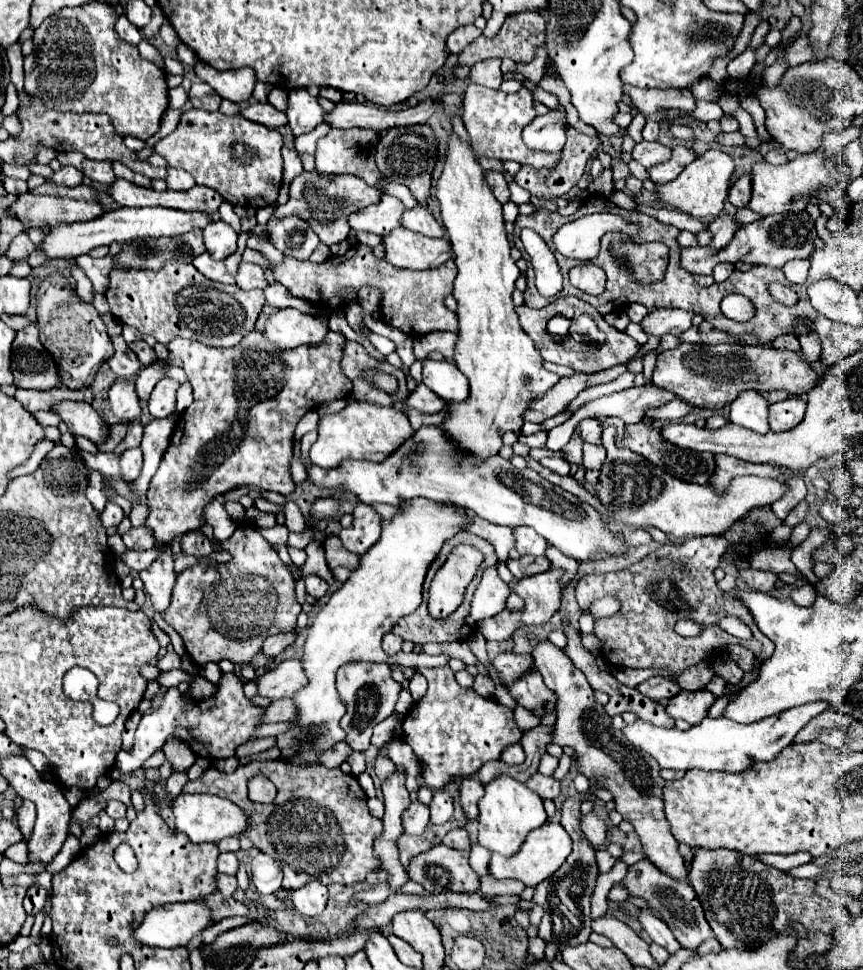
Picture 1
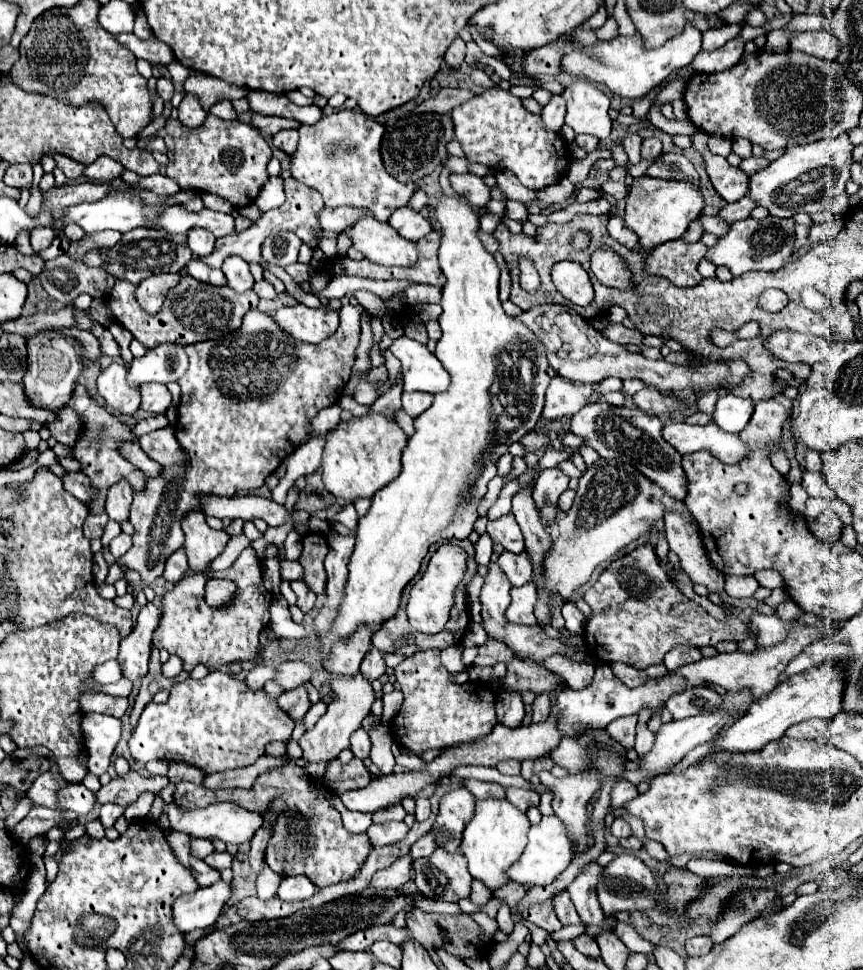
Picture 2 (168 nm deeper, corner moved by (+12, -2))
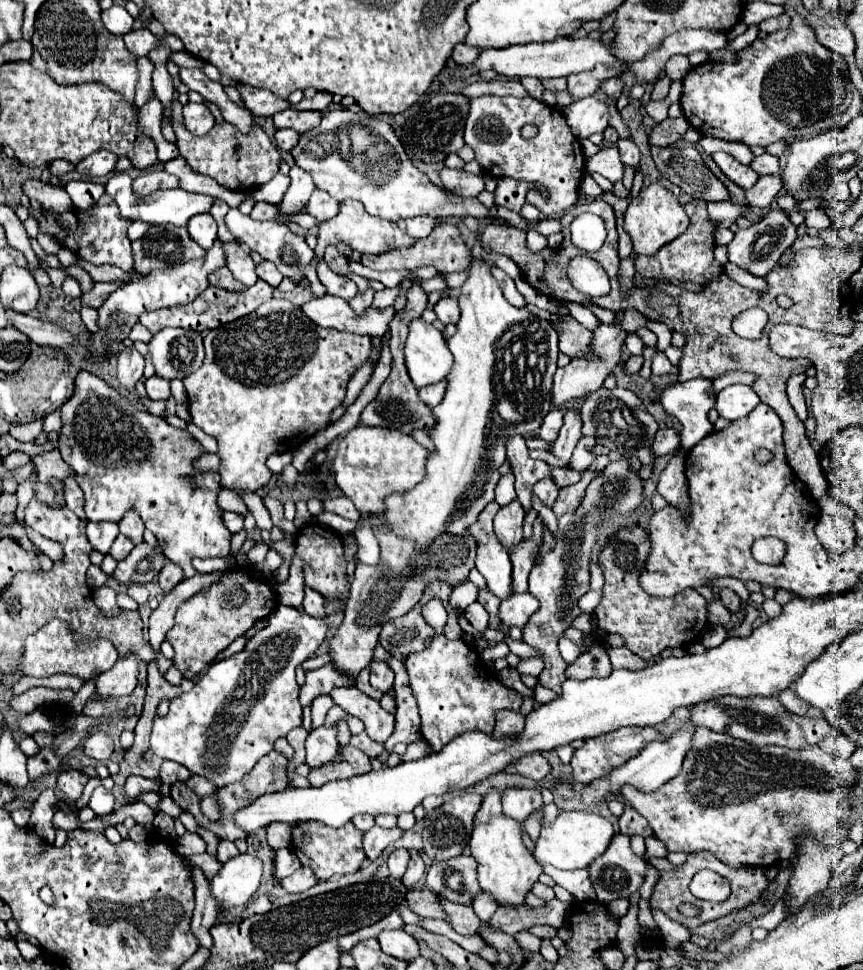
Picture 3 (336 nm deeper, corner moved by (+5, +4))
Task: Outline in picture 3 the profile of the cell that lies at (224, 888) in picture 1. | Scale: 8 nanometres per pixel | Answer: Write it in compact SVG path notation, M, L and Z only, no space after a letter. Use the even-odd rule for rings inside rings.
M209 853L193 855L193 859L189 859L189 861L191 861L193 865L197 865L209 880L213 879L213 877L215 877L215 873L221 869L221 863L219 863L215 857L211 857Z

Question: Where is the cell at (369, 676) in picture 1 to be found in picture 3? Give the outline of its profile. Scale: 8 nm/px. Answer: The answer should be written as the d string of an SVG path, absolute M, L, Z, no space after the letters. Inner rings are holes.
M319 727L315 731L309 733L307 737L307 759L305 763L311 767L311 769L317 769L325 763L329 763L335 755L337 755L337 747L339 747L339 741L337 741L337 729L331 727Z

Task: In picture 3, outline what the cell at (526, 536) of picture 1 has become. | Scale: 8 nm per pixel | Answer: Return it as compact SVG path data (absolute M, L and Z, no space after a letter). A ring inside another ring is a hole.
M517 499L499 509L499 513L495 515L495 533L503 547L511 549L521 543L523 519L525 519L525 509Z

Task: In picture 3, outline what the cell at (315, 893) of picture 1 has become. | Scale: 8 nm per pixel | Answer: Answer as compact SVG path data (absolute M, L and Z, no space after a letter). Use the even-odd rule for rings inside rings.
M299 867L293 875L289 875L289 877L285 877L285 879L281 881L283 889L289 891L289 893L307 891L307 889L311 889L315 883L317 883L317 879L315 879L315 873L313 873L311 867Z

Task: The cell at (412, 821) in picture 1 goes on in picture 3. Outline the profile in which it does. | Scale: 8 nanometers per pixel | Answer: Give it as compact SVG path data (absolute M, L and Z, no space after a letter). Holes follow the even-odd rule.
M375 825L373 829L369 829L363 835L363 851L367 855L367 859L375 861L393 841L397 841L403 835L401 829L393 827L393 829L383 829L379 825Z

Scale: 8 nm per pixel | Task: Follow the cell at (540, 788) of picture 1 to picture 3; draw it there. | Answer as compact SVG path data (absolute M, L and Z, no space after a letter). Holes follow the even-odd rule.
M507 789L503 793L503 813L509 815L511 819L523 823L535 809L539 809L543 805L541 793L539 789Z

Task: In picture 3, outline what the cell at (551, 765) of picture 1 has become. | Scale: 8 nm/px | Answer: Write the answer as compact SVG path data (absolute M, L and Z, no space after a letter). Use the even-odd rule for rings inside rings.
M621 727L617 731L599 735L599 737L589 737L585 739L585 745L575 749L573 759L571 759L571 769L573 769L573 783L587 785L593 779L605 777L613 767L619 767L621 763L627 763L631 757L639 755L649 743L653 741L665 741L665 733L657 731L653 727Z

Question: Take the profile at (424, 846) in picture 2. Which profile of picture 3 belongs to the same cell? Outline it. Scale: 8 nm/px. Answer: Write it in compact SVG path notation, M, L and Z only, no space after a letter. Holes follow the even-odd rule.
M411 851L411 853L413 855L411 855L411 861L407 865L407 871L401 877L401 881L403 881L405 887L413 887L423 877L423 873L425 873L425 865L423 865L423 859L421 859L419 851Z

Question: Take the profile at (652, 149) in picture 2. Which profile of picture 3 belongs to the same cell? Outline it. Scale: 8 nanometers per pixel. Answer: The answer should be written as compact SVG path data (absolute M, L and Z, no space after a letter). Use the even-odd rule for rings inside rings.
M685 117L679 119L665 119L661 123L655 125L655 129L649 135L649 143L651 145L659 145L659 147L669 147L675 145L683 133L689 129L689 121Z

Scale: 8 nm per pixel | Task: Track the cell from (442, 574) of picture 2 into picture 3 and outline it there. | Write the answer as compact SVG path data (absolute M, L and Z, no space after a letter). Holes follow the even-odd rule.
M431 599L422 607L422 615L435 630L435 637L421 653L409 655L405 659L405 667L411 689L419 703L423 739L435 751L441 751L449 741L467 731L491 733L495 723L495 711L519 711L523 695L499 683L495 673L483 663L477 649L469 647L465 641L449 641L443 635L448 614L437 599Z

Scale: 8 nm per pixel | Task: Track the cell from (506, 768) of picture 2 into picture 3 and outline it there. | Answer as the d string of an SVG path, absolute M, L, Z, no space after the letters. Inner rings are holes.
M529 753L529 755L523 755L521 759L515 761L515 771L523 777L529 777L533 781L543 781L549 771L551 771L551 765L549 761L541 755L541 753Z

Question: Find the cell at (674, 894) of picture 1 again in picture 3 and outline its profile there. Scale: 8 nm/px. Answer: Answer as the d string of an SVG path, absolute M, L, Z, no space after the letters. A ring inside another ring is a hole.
M617 833L603 855L599 855L589 865L589 879L597 893L599 903L609 903L613 899L629 899L641 883L647 865L629 847L629 837Z

